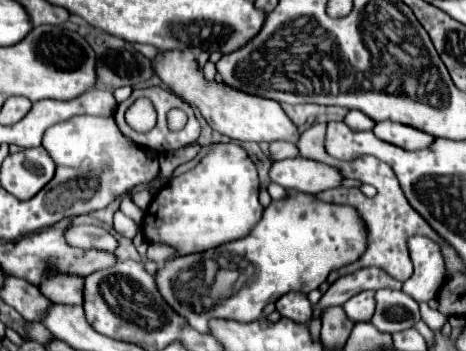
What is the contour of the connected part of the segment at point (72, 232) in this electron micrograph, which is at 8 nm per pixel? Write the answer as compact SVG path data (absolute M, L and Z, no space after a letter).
M78 225L68 229L66 233L68 243L76 247L94 247L94 249L104 249L104 251L116 251L118 249L118 239L108 233L102 227L96 225Z

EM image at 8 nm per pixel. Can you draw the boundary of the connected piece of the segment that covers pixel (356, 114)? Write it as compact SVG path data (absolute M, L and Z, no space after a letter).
M350 111L344 119L344 123L350 127L350 129L372 129L374 127L374 121L370 117L366 117L362 111Z

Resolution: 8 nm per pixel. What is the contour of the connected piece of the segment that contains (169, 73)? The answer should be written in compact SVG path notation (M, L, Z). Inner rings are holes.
M164 53L156 59L156 75L170 85L182 99L188 103L196 105L206 119L206 123L234 139L234 141L254 141L254 143L272 143L272 141L290 141L292 145L298 143L300 131L298 127L290 121L290 117L284 113L282 105L272 101L272 99L260 99L256 95L240 93L236 89L228 89L224 83L208 83L202 73L198 71L196 59L192 53Z

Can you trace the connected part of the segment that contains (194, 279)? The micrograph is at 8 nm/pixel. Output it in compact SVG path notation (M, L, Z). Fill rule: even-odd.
M288 193L288 199L272 201L270 207L266 207L262 219L246 237L202 253L168 259L156 271L154 279L162 299L180 317L184 317L192 329L196 329L198 333L210 333L212 319L232 319L238 323L258 321L268 303L276 303L288 291L306 289L306 293L310 293L312 289L318 289L332 269L340 269L340 265L356 261L356 257L364 253L364 225L360 225L360 219L356 217L356 213L352 213L352 209L348 209L346 205L336 207L316 201L312 195L306 193ZM214 259L222 259L220 265L216 265Z

